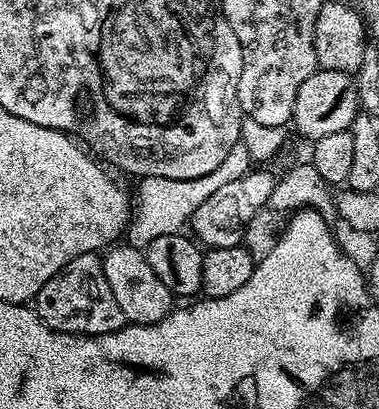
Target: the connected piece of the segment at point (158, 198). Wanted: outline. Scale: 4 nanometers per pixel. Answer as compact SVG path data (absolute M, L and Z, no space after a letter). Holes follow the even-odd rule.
M239 144L233 147L230 155L222 159L222 164L210 175L202 175L198 179L162 179L161 177L139 178L134 193L134 208L130 213L130 220L126 225L127 244L137 247L146 247L158 235L170 235L181 232L191 222L194 211L214 195L225 183L234 183L234 179L242 179L253 168L254 162L244 145ZM184 225L184 226L183 226Z

